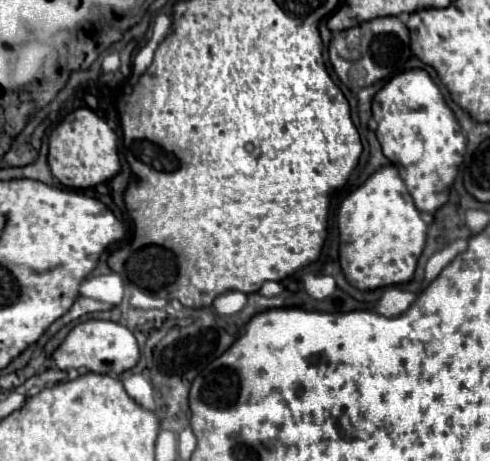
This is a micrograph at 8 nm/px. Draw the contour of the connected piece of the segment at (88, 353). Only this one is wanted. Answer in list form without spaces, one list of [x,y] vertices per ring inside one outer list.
[[[90,319],[84,323],[78,323],[68,337],[64,339],[64,343],[54,351],[54,361],[58,365],[58,369],[68,371],[68,369],[86,369],[92,373],[122,373],[132,369],[138,359],[140,359],[140,347],[138,341],[134,337],[134,333],[114,321],[102,321],[102,319]]]

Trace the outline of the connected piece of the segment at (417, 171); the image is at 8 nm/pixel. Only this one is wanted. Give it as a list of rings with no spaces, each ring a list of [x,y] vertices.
[[[410,69],[392,77],[374,97],[372,113],[378,123],[378,141],[384,155],[400,171],[418,211],[436,213],[446,201],[446,193],[458,173],[466,151],[466,135],[446,107],[446,101],[424,69]]]

